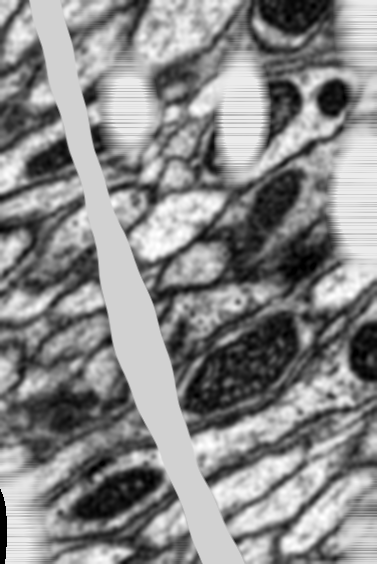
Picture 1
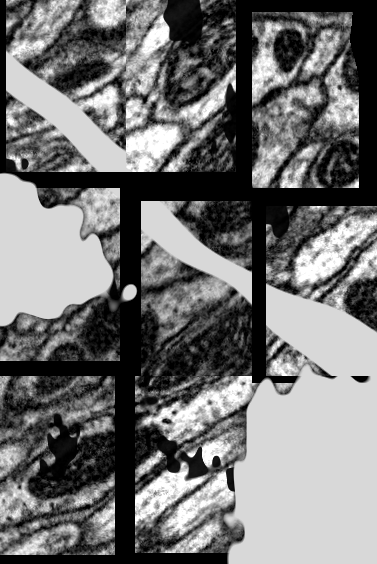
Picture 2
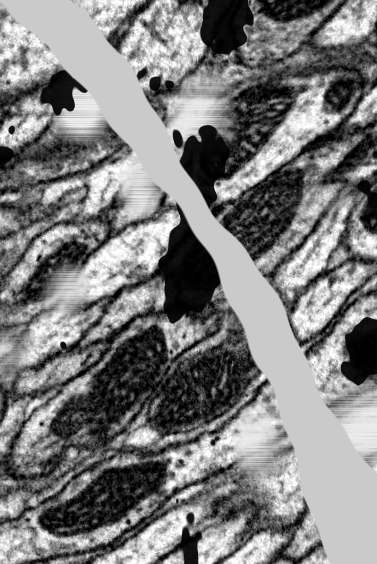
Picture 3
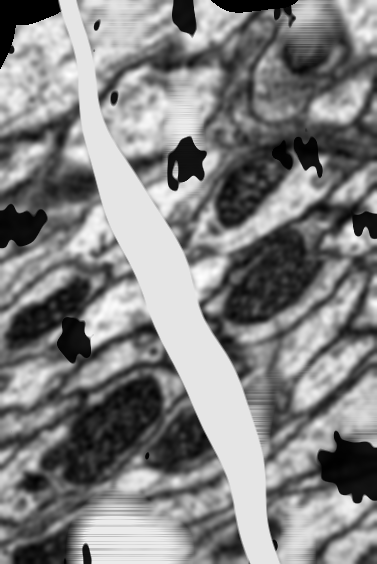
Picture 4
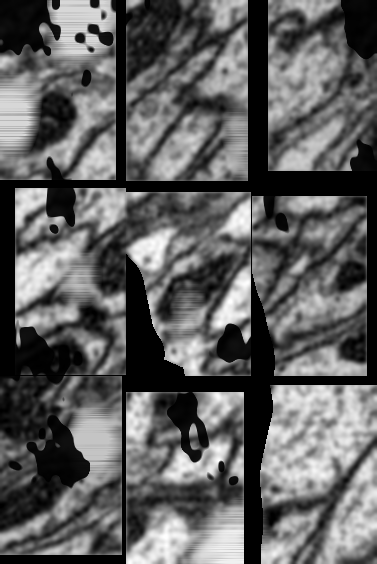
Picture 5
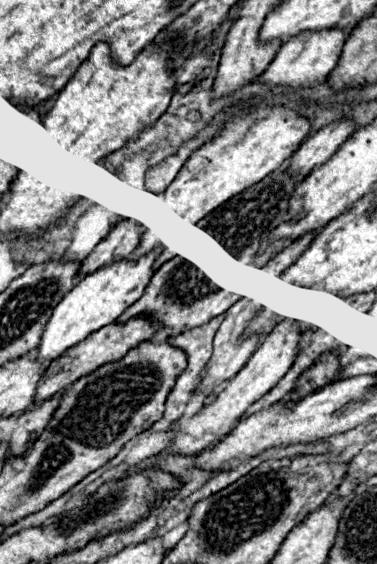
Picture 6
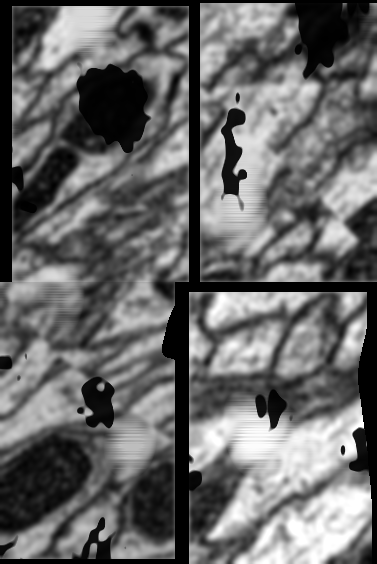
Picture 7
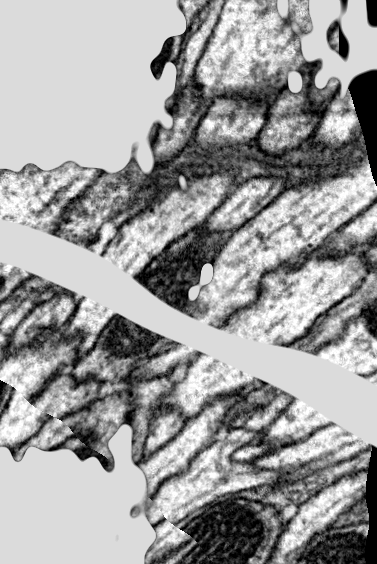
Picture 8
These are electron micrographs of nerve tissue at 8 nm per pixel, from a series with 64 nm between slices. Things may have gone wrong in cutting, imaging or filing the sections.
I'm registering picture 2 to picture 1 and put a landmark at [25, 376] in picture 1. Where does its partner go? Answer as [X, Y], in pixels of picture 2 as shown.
[16, 331]

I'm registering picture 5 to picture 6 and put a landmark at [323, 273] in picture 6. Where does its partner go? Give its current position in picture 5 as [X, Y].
[208, 99]

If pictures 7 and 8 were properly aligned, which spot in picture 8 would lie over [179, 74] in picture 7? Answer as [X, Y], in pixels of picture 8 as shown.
[137, 409]

